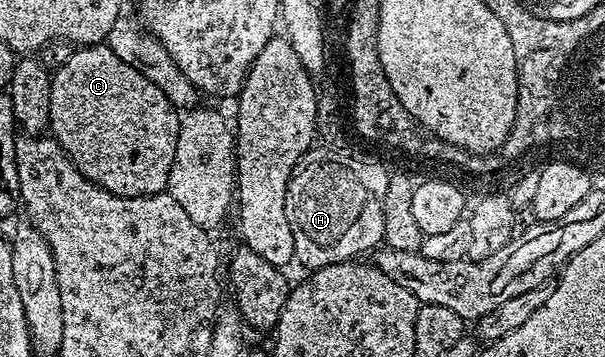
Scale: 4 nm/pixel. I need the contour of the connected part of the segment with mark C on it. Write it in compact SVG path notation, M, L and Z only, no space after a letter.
M106 43L79 46L51 77L50 135L97 186L118 196L167 191L179 137L180 113L149 78L113 54Z

